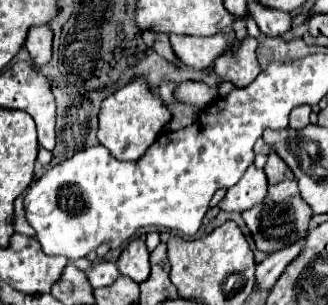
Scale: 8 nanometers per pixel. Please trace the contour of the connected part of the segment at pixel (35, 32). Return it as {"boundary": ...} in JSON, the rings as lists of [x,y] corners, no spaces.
{"boundary":[[[36,26],[28,30],[26,48],[36,66],[44,66],[52,56],[52,28],[50,26]]]}

